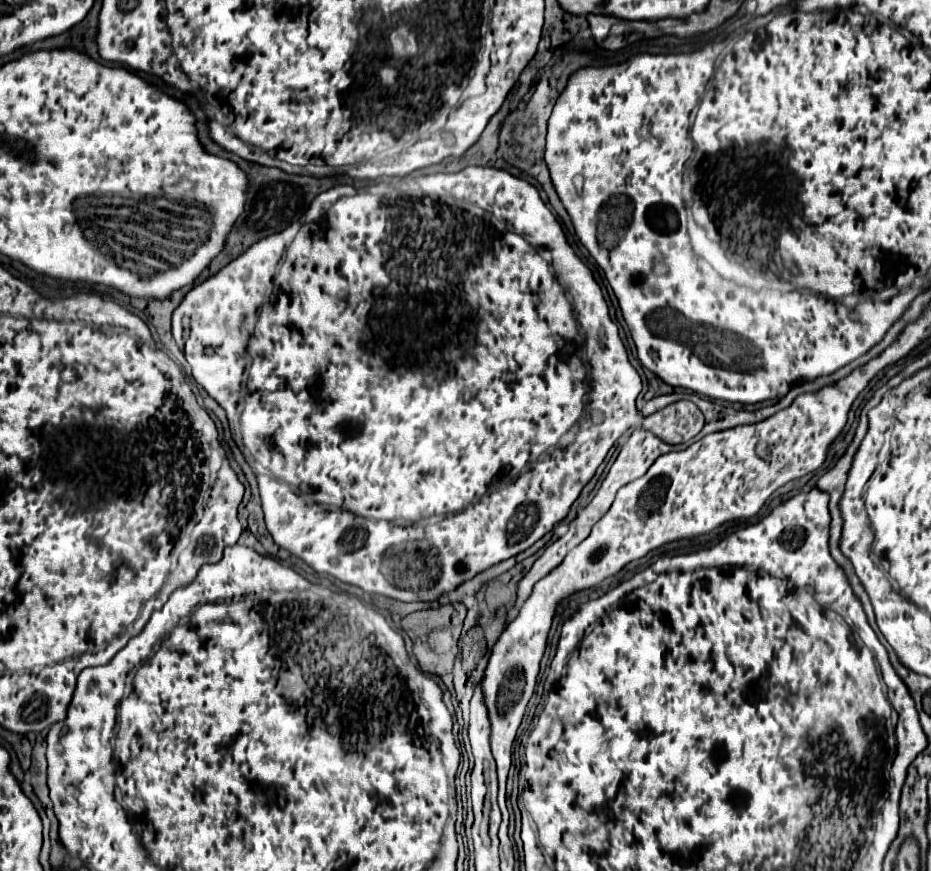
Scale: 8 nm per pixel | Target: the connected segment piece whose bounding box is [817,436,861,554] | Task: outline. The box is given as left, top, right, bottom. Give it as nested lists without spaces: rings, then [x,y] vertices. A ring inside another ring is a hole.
[[[857,436],[857,440],[853,440],[853,444],[847,448],[847,452],[841,456],[841,460],[817,480],[817,488],[829,492],[829,496],[831,496],[831,502],[829,502],[829,510],[831,510],[831,518],[833,518],[831,520],[831,540],[829,540],[831,554],[837,554],[837,550],[841,550],[839,538],[841,538],[843,518],[841,518],[841,510],[839,510],[839,498],[843,496],[843,486],[845,486],[847,474],[851,470],[851,462],[859,448],[859,442],[861,442],[861,436]]]

